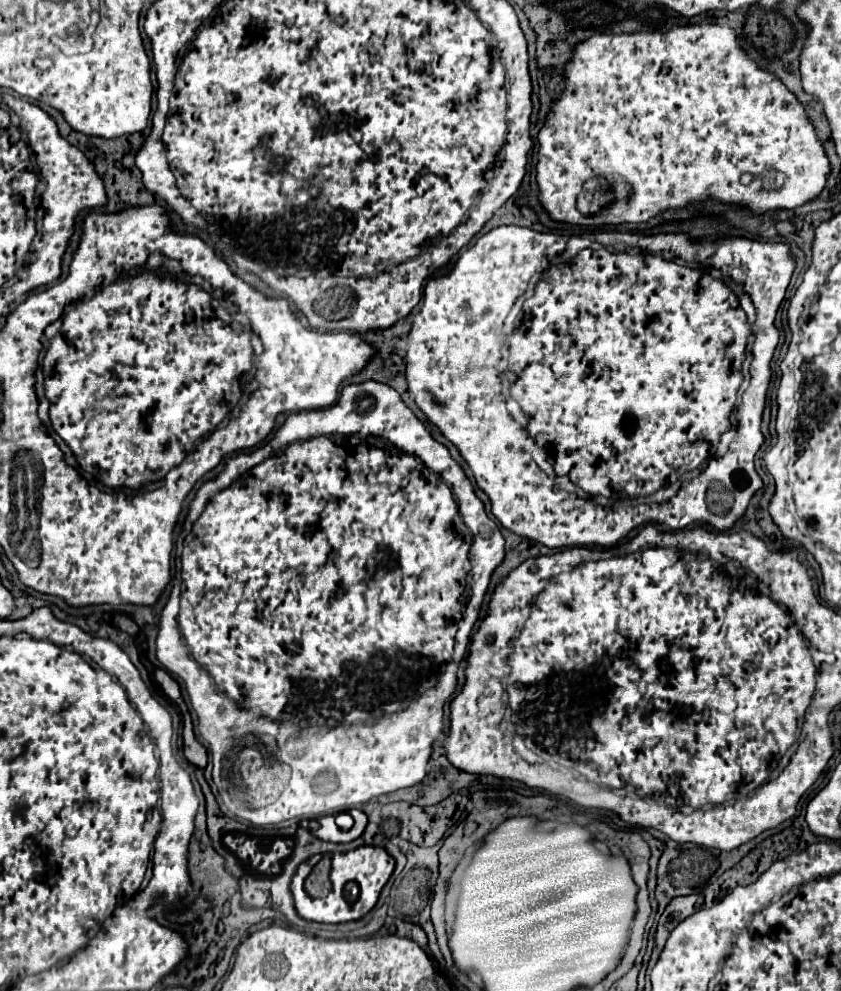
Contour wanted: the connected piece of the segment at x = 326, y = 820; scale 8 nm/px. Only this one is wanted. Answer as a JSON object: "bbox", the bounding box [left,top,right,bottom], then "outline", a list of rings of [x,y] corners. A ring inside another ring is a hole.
{"bbox":[301,810,367,842],"outline":[[[351,810],[349,812],[355,820],[351,830],[341,830],[335,824],[335,816],[323,816],[323,818],[315,818],[315,820],[303,820],[301,828],[307,828],[311,834],[315,834],[317,838],[325,840],[325,842],[353,842],[357,840],[365,826],[367,826],[367,814],[361,810]]]}

